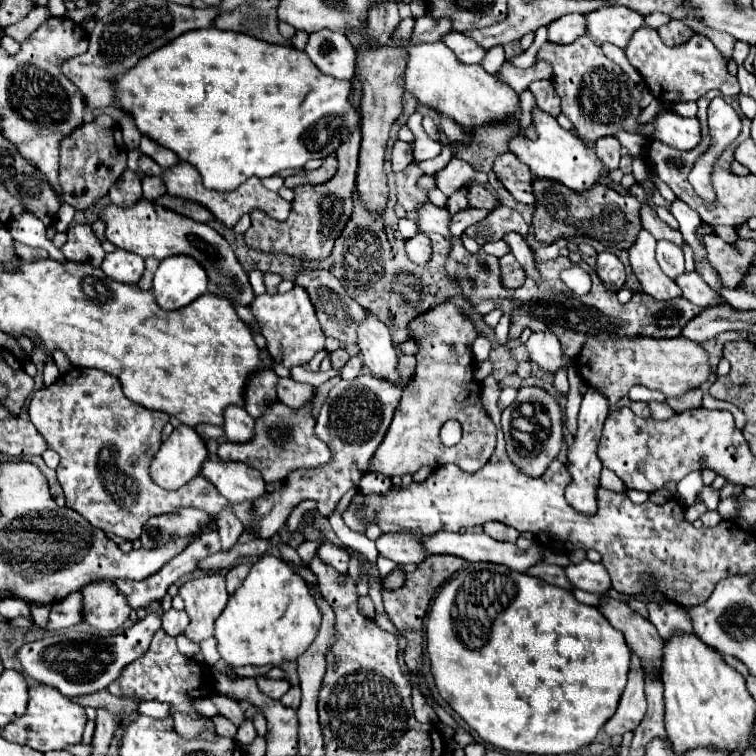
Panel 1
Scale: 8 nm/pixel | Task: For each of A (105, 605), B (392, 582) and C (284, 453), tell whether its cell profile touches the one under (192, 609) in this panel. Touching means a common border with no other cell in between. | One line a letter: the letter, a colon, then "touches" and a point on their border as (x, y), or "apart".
A: apart
B: apart
C: apart

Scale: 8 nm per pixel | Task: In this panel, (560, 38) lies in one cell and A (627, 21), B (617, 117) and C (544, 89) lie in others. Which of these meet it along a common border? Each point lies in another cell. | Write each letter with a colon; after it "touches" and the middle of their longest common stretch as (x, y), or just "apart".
A: touches (584, 23)
B: touches (566, 44)
C: apart

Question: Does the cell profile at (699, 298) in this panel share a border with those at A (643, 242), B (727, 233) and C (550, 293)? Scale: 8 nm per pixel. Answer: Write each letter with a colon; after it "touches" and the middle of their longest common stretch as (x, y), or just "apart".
A: touches (678, 286)
B: apart
C: touches (693, 302)

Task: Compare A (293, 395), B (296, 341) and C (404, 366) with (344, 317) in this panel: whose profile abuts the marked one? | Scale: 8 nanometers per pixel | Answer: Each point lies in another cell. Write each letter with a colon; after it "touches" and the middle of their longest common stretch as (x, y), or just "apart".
A: apart
B: touches (313, 307)
C: apart

